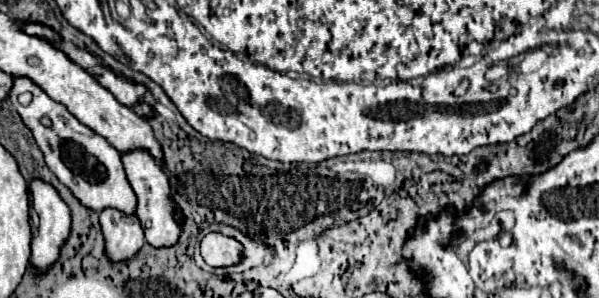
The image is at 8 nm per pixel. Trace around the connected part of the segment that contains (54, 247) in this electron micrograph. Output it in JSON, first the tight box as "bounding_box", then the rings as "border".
{"bounding_box":[30,180,72,274],"border":[[[32,180],[30,184],[30,200],[32,206],[40,218],[38,230],[32,234],[32,256],[30,256],[30,264],[36,268],[38,274],[46,274],[54,262],[60,258],[60,248],[64,246],[66,238],[70,236],[70,224],[72,224],[72,216],[68,206],[64,204],[64,200],[58,196],[58,192],[54,190],[54,186],[42,182],[42,180]]]}

